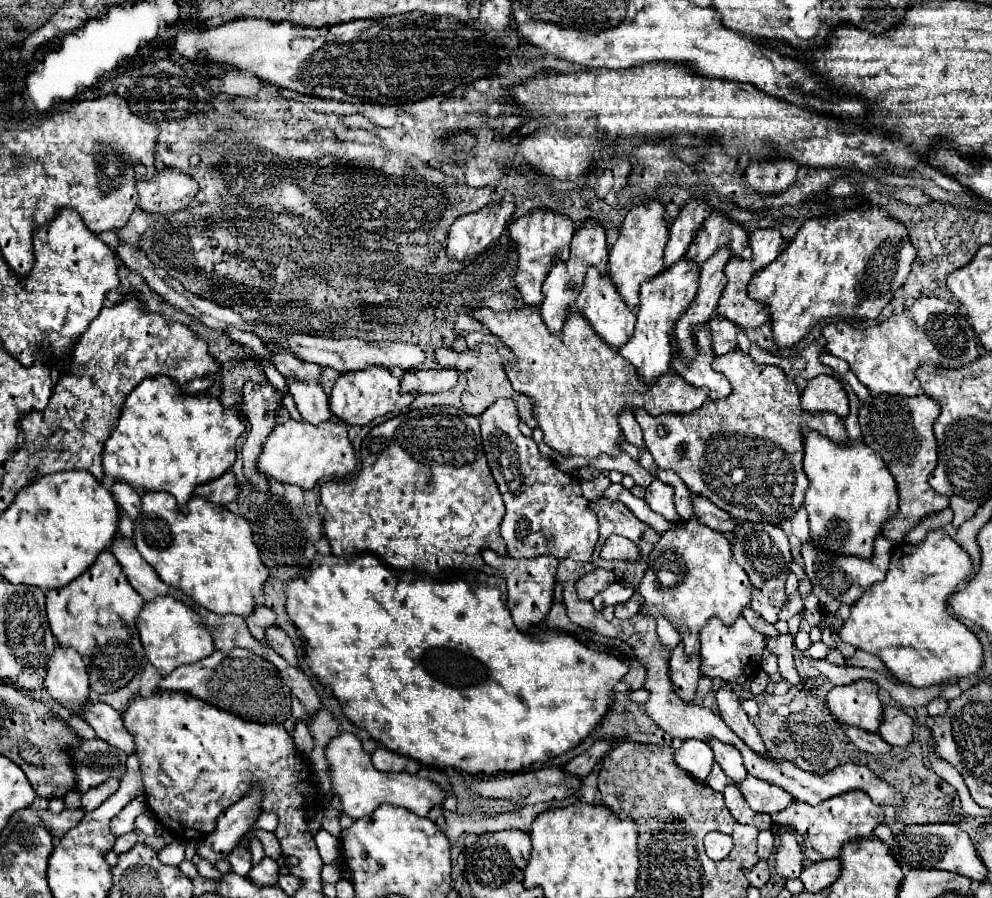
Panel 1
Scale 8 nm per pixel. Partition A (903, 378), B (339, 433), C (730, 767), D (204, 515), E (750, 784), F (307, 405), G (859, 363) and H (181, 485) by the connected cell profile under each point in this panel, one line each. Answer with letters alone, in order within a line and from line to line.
A G
B
C
D
E
F
H

